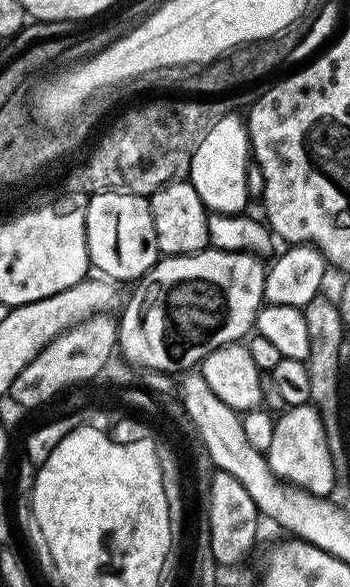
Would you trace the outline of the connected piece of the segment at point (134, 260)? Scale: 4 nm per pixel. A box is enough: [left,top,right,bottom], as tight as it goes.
[86,190,159,284]

